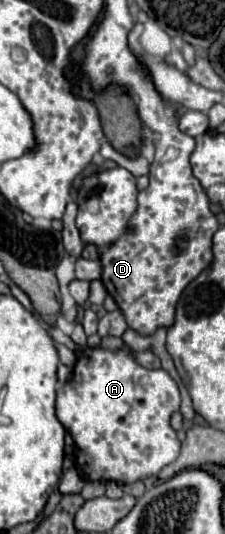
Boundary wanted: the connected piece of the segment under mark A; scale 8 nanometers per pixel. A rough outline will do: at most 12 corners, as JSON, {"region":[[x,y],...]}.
{"region":[[128,345],[88,349],[56,415],[92,481],[180,455],[180,391]]}

